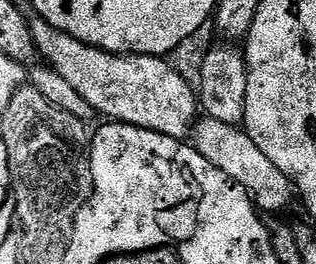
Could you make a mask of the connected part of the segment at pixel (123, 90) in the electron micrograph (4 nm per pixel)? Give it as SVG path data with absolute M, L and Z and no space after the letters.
M38 16L30 19L31 31L38 57L44 58L46 65L62 76L78 95L85 98L86 103L94 108L96 115L112 122L124 122L137 128L145 128L153 132L161 132L165 136L173 136L180 140L186 139L192 133L201 107L197 90L191 86L167 63L168 59L154 54L110 54L96 46L85 44L46 22Z

